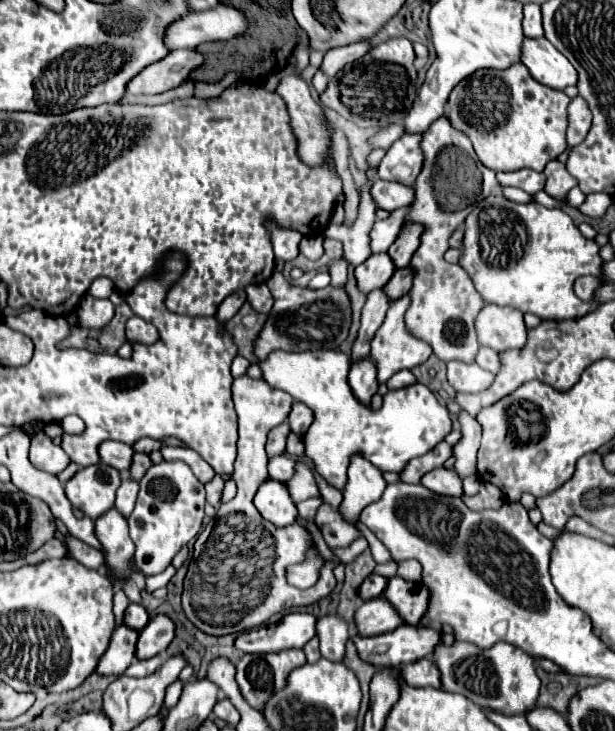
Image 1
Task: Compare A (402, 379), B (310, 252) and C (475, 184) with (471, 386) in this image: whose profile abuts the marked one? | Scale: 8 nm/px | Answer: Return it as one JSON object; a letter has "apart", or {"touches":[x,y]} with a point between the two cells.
{"A":"apart","B":"apart","C":{"touches":[461,361]}}

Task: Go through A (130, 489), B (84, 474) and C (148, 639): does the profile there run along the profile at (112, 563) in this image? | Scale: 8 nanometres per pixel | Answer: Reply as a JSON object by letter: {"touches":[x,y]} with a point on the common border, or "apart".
{"A":{"touches":[120,512]},"B":{"touches":[103,513]},"C":"apart"}

